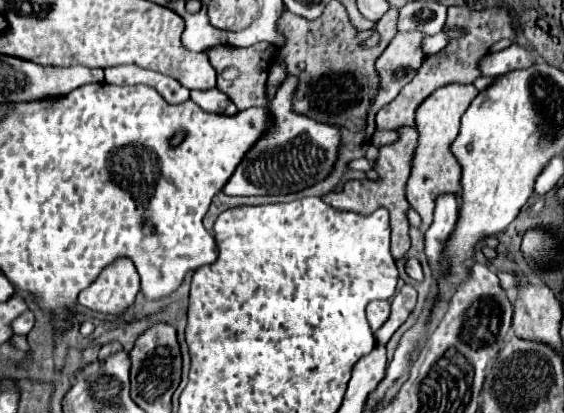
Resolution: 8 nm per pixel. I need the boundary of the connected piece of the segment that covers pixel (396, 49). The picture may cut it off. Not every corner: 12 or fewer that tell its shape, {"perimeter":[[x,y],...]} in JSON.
{"perimeter":[[397,33],[375,61],[381,75],[367,113],[365,135],[375,133],[375,113],[393,101],[425,57],[423,33]]}

